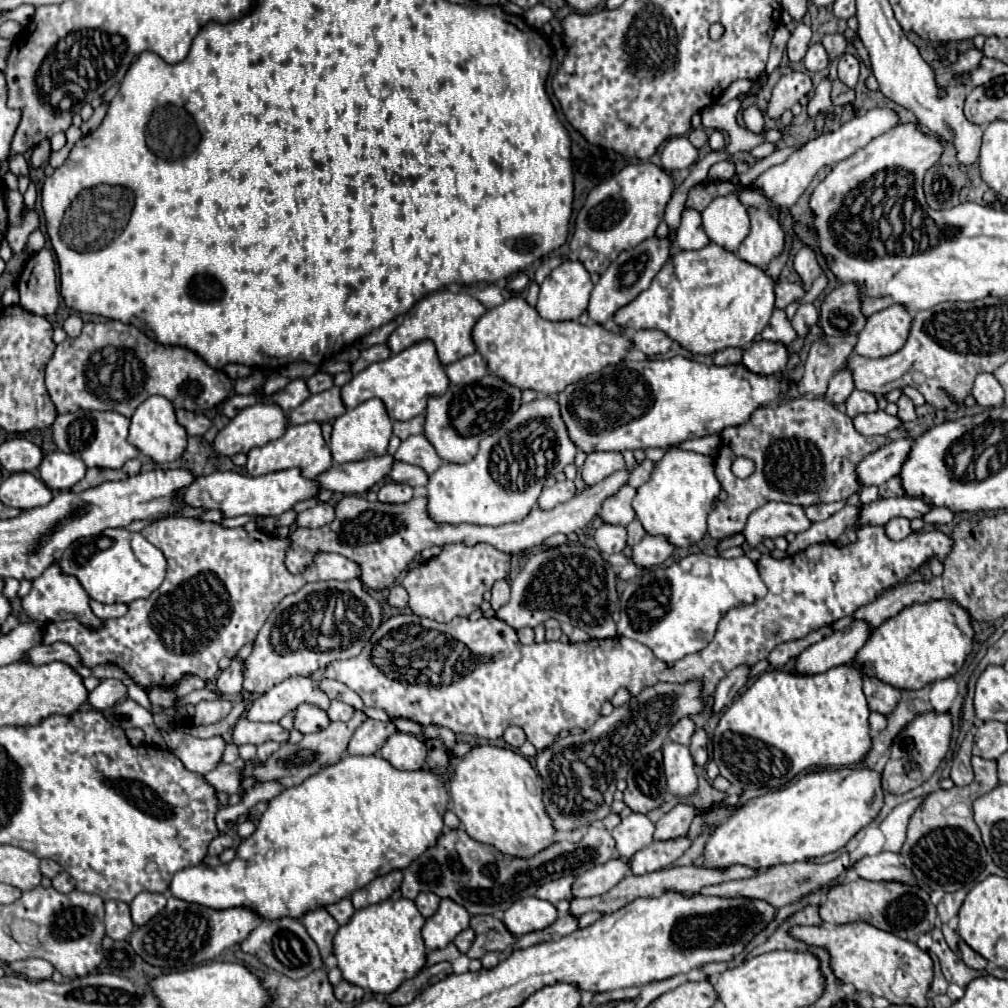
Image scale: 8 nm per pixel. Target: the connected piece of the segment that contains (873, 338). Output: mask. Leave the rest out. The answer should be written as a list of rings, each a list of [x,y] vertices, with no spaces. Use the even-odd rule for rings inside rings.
[[[901,303],[873,313],[867,319],[865,329],[859,333],[855,353],[863,357],[885,357],[897,353],[907,341],[911,321],[909,309]]]

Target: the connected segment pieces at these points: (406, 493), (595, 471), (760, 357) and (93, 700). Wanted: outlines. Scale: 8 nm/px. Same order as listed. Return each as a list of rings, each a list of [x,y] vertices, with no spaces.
[[[389,481],[379,489],[379,501],[381,503],[405,503],[413,497],[413,493],[415,491],[411,485],[401,485],[401,483]]]
[[[593,451],[587,455],[583,467],[581,467],[581,477],[583,481],[591,487],[609,477],[615,471],[621,471],[625,467],[623,455],[621,453],[601,453]]]
[[[757,341],[743,353],[743,365],[753,373],[775,375],[785,369],[789,361],[789,349],[783,343],[775,341]]]
[[[103,679],[101,685],[89,693],[89,705],[103,711],[113,707],[117,701],[127,697],[127,687],[119,679]]]

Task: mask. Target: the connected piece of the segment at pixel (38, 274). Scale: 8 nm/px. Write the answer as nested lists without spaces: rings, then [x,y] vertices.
[[[47,249],[29,257],[17,285],[21,293],[21,307],[37,315],[53,315],[59,305],[55,261]]]

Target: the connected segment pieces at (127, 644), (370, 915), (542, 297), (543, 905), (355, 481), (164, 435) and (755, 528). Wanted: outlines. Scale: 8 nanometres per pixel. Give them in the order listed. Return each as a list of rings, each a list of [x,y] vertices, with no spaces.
[[[165,517],[141,529],[141,535],[163,551],[167,559],[167,577],[159,589],[155,589],[149,597],[137,599],[129,603],[129,611],[119,619],[109,619],[101,629],[85,629],[79,621],[57,621],[49,623],[43,633],[43,643],[51,645],[55,641],[63,641],[73,645],[83,665],[95,667],[99,663],[113,663],[121,667],[141,689],[153,687],[171,687],[183,675],[191,673],[201,677],[203,681],[211,681],[217,677],[217,663],[221,657],[235,657],[245,643],[255,641],[259,629],[265,625],[269,613],[279,605],[279,601],[303,585],[313,581],[347,581],[361,575],[361,567],[339,555],[319,551],[313,557],[313,563],[303,569],[303,573],[289,573],[285,567],[285,553],[289,551],[289,539],[281,539],[267,531],[245,531],[243,527],[227,529],[221,523],[207,523],[193,517]]]
[[[409,899],[369,905],[359,909],[353,919],[339,927],[333,943],[339,969],[343,969],[343,979],[361,989],[367,989],[375,995],[389,995],[399,989],[405,979],[415,977],[425,967],[425,943],[421,937],[421,927],[425,917]]]
[[[565,259],[541,283],[537,311],[549,321],[577,321],[587,309],[593,283],[581,261]]]
[[[525,897],[521,901],[515,901],[507,911],[505,911],[505,925],[507,929],[519,937],[529,931],[539,931],[549,927],[557,919],[557,909],[545,899],[537,897]]]
[[[383,455],[383,457],[371,457],[365,461],[355,461],[345,465],[335,463],[329,471],[325,471],[315,481],[321,481],[323,489],[335,493],[361,495],[391,473],[393,461],[395,461],[393,455]]]
[[[149,397],[143,401],[137,411],[131,417],[131,427],[129,427],[129,437],[127,441],[139,449],[139,453],[151,457],[155,463],[171,463],[179,459],[187,447],[187,433],[181,425],[177,425],[175,419],[175,409],[165,401],[165,397]]]
[[[771,501],[749,515],[743,535],[749,547],[757,547],[763,539],[777,539],[789,531],[801,533],[809,527],[811,521],[807,519],[803,507]]]

